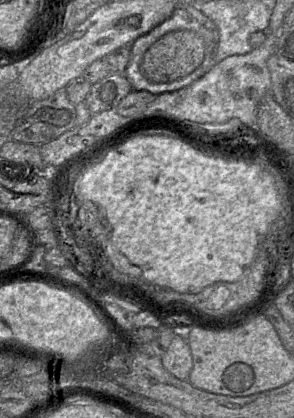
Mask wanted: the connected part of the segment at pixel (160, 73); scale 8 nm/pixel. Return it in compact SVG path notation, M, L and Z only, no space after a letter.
M194 31L167 33L144 54L140 70L152 84L171 84L192 74L205 57L205 42Z

